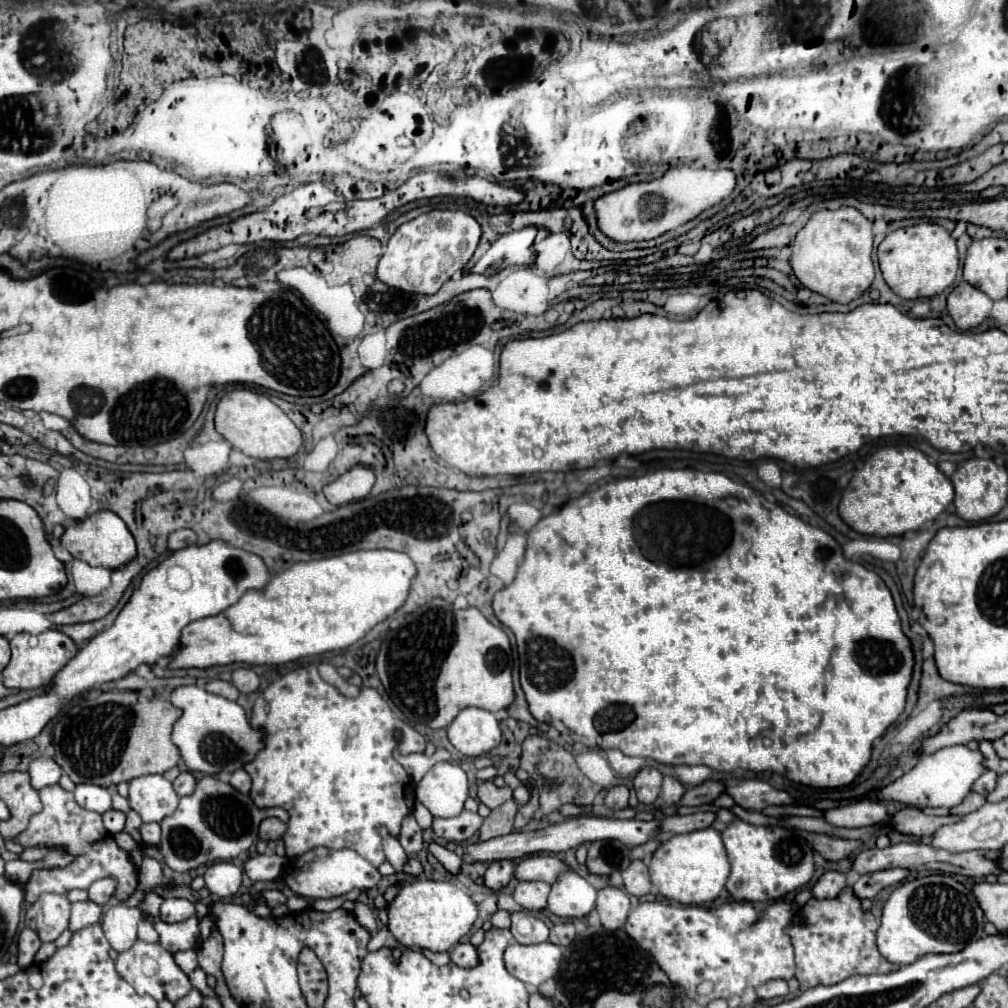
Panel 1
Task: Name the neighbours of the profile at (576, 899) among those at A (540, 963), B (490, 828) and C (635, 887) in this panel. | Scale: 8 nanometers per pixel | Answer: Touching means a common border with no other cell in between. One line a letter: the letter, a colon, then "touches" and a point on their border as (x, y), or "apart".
A: apart
B: apart
C: apart

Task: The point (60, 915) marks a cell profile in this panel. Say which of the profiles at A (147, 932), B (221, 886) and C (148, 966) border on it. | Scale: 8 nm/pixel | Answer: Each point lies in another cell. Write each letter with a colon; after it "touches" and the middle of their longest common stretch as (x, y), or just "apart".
A: apart
B: apart
C: apart

